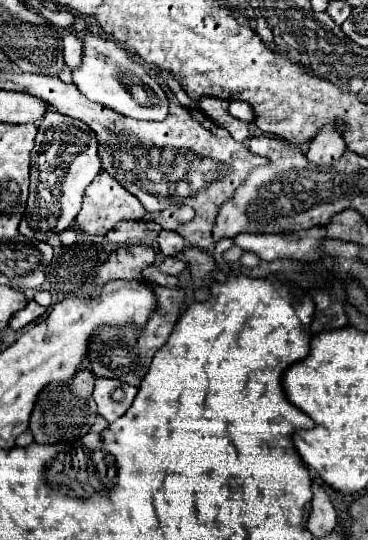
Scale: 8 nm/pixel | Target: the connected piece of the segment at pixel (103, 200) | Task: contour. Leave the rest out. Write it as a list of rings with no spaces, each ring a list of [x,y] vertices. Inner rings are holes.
[[[102,171],[84,191],[84,201],[76,217],[76,227],[80,233],[86,233],[86,235],[106,235],[120,221],[142,221],[142,219],[158,221],[158,213],[154,217],[150,213],[144,213],[144,207],[140,205],[140,201],[136,201],[136,197],[132,197],[114,177]]]

